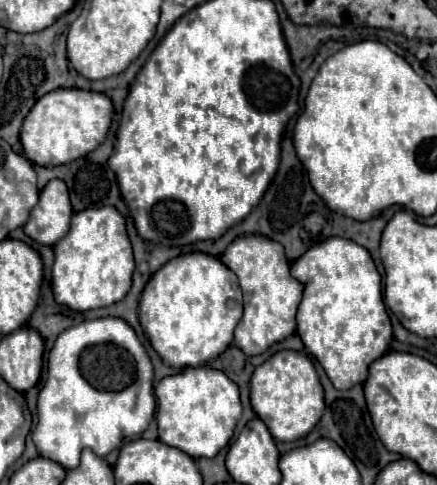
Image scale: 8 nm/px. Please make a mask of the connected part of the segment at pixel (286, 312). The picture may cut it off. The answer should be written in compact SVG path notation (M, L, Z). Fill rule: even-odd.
M241 235L225 249L221 261L239 277L243 289L245 313L234 330L233 345L245 355L259 355L273 343L295 333L295 313L303 295L303 287L289 273L289 259L281 243L265 239L265 235Z

